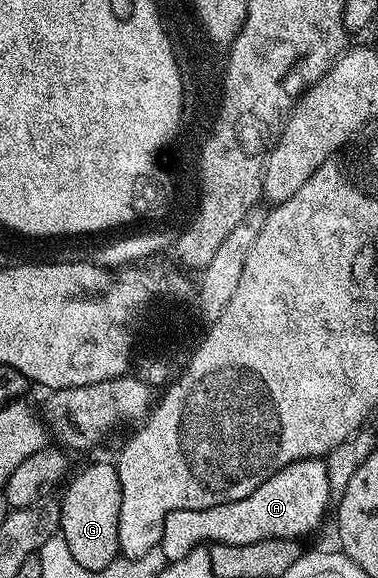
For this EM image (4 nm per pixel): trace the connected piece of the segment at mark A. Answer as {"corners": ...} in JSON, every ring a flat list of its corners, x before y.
{"corners":[[317,458,315,460,299,460,298,462,294,462,290,466,286,466,282,470,278,470,274,473,270,478,266,478,266,482,262,482,262,486,258,486,258,490,254,490,254,494,250,494,246,498,238,498,238,502,226,502,222,506,210,506,206,510,174,510,170,514,166,514,166,522,162,526,162,538,160,539,160,547,158,549,161,556,164,557,165,561,171,562,173,560,180,560,182,559,186,554,190,554,194,549,199,548,201,546,207,545,209,542,212,544,253,544,254,542,262,542,263,540,295,540,297,538,304,538,304,535,307,534,307,532,312,532,315,530,316,527,319,526,320,523,324,520,324,515,329,515,330,512,330,504,328,508,328,499,333,495,332,491,330,490,330,482,328,481,328,466,327,463,323,459]]}

